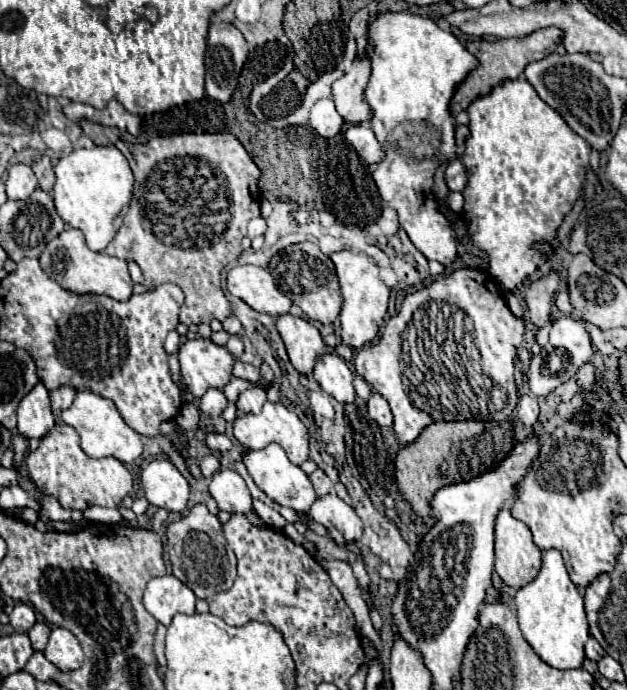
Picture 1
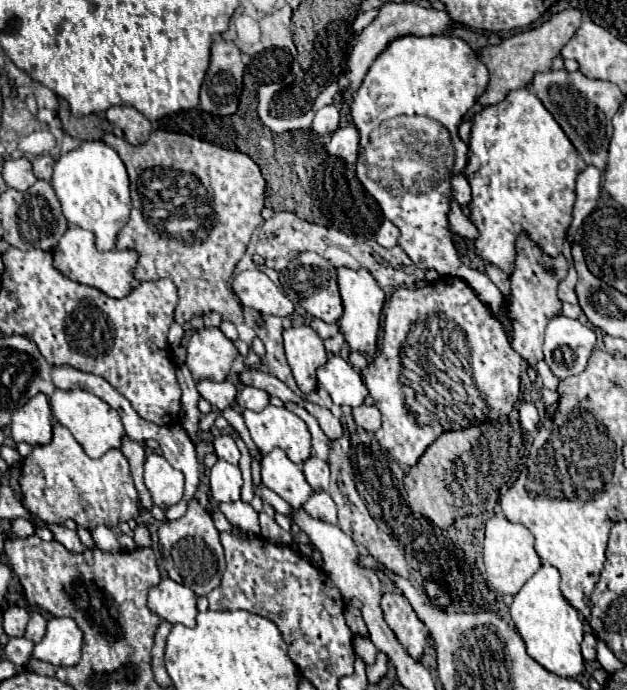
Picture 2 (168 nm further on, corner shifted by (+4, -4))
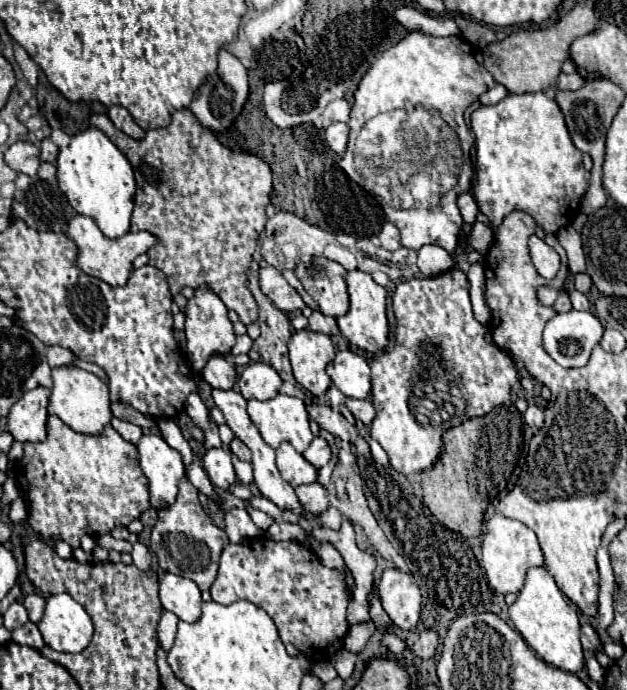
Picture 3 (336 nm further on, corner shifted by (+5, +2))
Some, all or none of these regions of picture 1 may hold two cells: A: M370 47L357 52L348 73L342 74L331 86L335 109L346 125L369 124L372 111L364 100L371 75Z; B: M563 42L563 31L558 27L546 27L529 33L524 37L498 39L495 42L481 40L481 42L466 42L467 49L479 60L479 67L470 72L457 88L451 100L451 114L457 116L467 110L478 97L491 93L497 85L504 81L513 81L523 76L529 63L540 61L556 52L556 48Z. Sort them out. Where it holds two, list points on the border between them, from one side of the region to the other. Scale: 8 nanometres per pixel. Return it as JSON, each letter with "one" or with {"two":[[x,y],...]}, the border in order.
{"A":"one","B":"one"}

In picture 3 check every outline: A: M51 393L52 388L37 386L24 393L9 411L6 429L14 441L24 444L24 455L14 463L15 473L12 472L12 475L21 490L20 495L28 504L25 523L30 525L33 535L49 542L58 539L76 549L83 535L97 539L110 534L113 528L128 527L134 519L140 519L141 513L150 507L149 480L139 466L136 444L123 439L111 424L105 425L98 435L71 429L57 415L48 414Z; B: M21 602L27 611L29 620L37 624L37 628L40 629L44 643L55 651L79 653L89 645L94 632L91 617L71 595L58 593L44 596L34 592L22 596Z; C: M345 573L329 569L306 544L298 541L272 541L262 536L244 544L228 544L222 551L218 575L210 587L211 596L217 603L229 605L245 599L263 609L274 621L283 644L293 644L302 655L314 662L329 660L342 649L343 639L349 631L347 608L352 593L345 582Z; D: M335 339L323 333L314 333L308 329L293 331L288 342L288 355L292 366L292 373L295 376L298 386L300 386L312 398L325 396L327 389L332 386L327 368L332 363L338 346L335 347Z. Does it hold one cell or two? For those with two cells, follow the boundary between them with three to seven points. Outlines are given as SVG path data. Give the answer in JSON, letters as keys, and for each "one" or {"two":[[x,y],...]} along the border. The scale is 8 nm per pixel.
{"A":{"two":[[48,414],[45,425],[46,437],[43,440],[27,441],[24,444]]},"B":{"two":[[46,596],[44,610],[38,620],[38,624]]},"C":"one","D":"one"}

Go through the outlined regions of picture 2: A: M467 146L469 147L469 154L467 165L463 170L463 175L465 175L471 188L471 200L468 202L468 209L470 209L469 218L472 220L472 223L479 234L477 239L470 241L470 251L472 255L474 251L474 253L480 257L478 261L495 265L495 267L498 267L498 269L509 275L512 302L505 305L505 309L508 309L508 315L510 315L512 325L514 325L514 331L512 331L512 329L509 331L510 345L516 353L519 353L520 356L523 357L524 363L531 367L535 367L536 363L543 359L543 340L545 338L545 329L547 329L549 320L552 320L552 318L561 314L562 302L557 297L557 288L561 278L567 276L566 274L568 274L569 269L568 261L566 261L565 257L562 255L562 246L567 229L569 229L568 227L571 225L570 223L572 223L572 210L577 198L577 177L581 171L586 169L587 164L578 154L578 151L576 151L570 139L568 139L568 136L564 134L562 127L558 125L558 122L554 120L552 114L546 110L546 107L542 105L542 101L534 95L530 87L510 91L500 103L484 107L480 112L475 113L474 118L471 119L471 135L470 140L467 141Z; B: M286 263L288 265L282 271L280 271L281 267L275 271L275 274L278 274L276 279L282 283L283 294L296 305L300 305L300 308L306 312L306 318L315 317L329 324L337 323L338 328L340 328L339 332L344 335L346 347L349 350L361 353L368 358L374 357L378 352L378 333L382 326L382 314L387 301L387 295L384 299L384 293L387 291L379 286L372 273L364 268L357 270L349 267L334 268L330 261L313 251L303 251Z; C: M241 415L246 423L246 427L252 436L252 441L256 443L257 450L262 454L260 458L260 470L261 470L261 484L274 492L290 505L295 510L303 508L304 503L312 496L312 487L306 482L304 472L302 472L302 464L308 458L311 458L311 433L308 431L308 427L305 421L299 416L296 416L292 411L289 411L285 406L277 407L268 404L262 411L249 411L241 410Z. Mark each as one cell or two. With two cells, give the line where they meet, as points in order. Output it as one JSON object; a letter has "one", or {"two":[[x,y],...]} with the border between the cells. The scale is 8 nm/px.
{"A":{"two":[[561,255],[551,257],[545,254],[522,233],[517,238],[517,254],[510,275]]},"B":{"two":[[337,268],[335,271],[336,284],[342,305],[341,315],[337,322]]},"C":{"two":[[262,455],[272,448],[278,447],[293,462],[301,465]]}}

